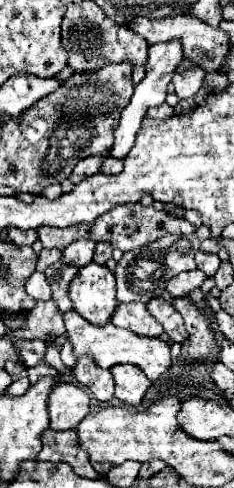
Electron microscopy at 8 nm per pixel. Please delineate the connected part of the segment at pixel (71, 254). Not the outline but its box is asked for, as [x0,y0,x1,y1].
[62,239,96,267]

